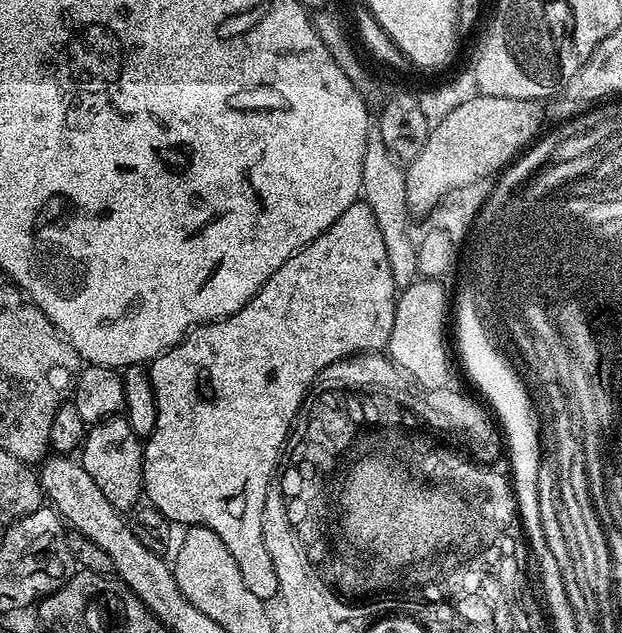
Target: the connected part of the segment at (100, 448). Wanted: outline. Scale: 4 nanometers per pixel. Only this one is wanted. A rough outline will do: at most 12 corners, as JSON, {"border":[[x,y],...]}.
{"border":[[124,416],[86,432],[82,467],[107,503],[143,497],[143,441]]}

